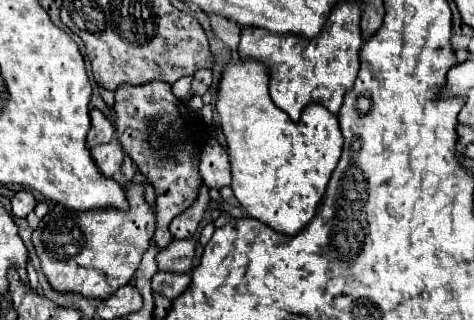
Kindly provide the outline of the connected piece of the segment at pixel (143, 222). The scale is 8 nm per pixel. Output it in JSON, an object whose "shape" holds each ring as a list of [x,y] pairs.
{"shape":[[[125,184],[127,190],[127,202],[129,202],[129,210],[93,210],[93,214],[79,214],[77,210],[63,210],[63,206],[51,206],[51,210],[47,212],[47,216],[41,220],[41,224],[37,226],[37,230],[33,232],[33,244],[35,250],[39,254],[43,272],[47,274],[51,286],[57,292],[77,292],[83,294],[85,298],[109,298],[115,290],[119,290],[121,286],[129,284],[129,280],[133,278],[141,256],[147,252],[149,242],[153,238],[155,232],[155,212],[151,208],[151,204],[147,204],[147,200],[143,198],[143,184]]]}

